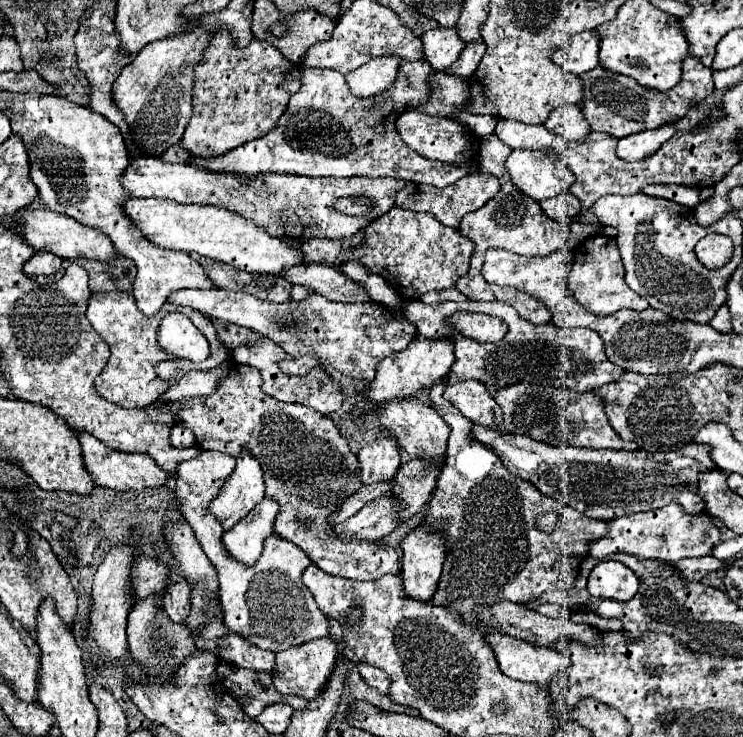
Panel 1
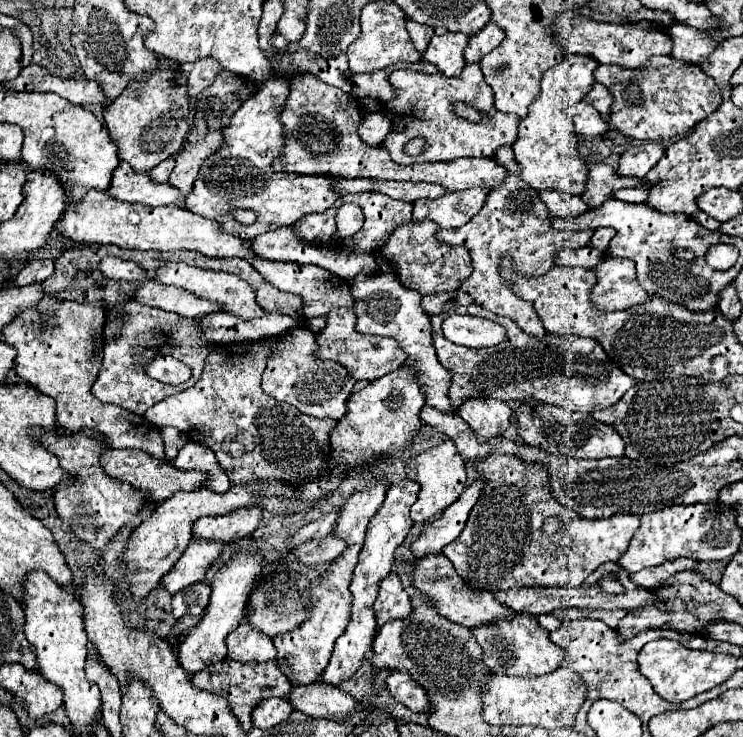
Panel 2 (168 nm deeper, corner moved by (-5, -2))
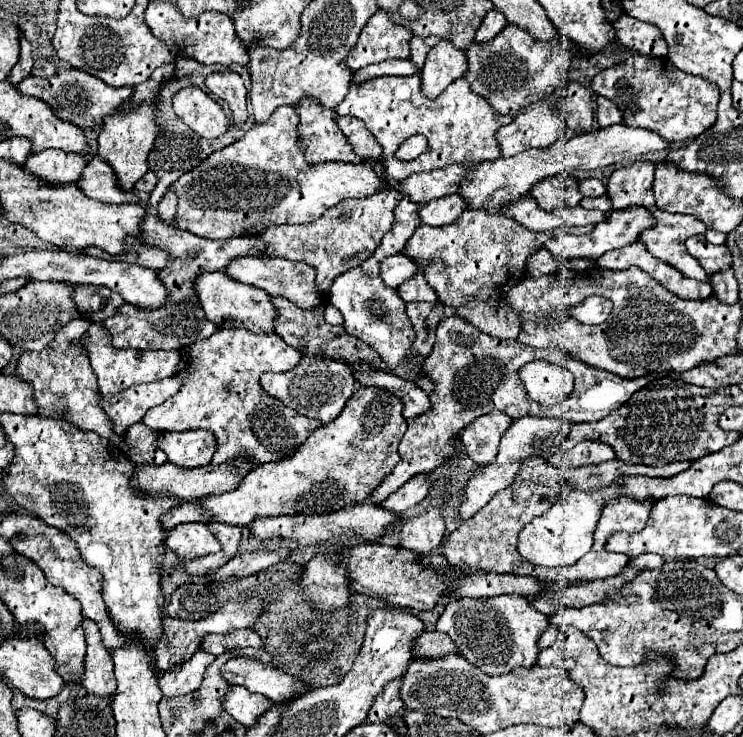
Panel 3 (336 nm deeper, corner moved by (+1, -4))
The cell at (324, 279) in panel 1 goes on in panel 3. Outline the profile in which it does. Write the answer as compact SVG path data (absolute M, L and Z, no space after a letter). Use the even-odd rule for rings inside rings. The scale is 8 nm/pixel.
M238 257L234 261L228 263L226 273L240 281L240 283L248 283L254 285L258 289L264 289L270 297L282 295L286 299L290 299L294 305L298 305L304 311L312 311L318 305L324 305L328 301L328 295L322 293L316 287L314 281L314 269L302 261L290 261L290 259L278 259L278 257Z

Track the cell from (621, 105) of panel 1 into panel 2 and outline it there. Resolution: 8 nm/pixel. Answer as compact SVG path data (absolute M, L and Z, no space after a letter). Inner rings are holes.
M672 55L652 57L644 69L622 69L618 65L598 65L596 81L614 95L608 125L622 129L636 141L666 141L676 135L688 135L702 119L714 113L722 103L722 91L712 77L698 65L684 63ZM624 93L624 95L622 95Z

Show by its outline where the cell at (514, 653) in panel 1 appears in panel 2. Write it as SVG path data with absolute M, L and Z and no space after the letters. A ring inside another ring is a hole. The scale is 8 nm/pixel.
M514 613L514 617L498 619L494 625L480 625L478 629L472 629L472 635L482 647L482 663L494 675L540 677L562 663L562 649L550 641L548 631L542 629L538 619L530 613Z

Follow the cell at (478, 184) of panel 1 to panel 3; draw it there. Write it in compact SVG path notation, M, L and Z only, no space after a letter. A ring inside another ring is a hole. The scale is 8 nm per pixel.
M448 195L440 199L432 199L432 203L426 203L418 209L418 217L422 223L432 225L432 227L442 227L458 221L462 211L466 209L466 201L462 195Z

